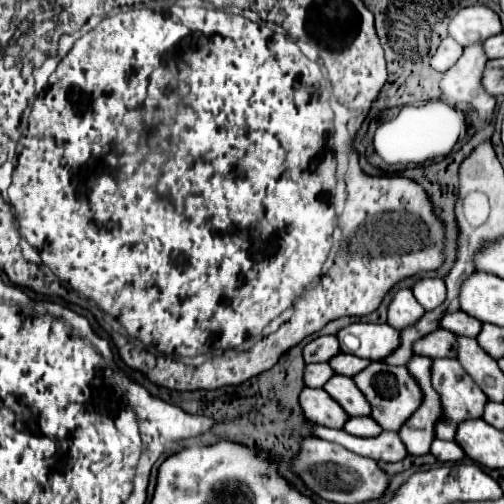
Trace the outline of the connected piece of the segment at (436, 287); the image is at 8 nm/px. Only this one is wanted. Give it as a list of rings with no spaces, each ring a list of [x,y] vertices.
[[[439,277],[415,279],[415,283],[413,283],[413,295],[417,297],[417,301],[427,311],[435,309],[437,305],[441,305],[445,301],[445,283]]]

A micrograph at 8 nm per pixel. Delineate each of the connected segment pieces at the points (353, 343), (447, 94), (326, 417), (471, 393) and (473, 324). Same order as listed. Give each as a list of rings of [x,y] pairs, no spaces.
[[[353,323],[337,333],[343,353],[353,353],[357,357],[379,361],[389,355],[399,343],[399,331],[387,323]]]
[[[481,43],[465,47],[459,61],[443,73],[441,97],[447,105],[467,103],[473,107],[481,121],[489,121],[495,109],[495,99],[487,95],[481,87],[481,73],[485,69],[485,53],[481,53]]]
[[[303,387],[299,395],[299,405],[303,409],[305,419],[317,425],[341,429],[345,425],[345,419],[349,419],[343,407],[335,399],[331,399],[323,389]]]
[[[447,357],[445,359],[433,359],[431,385],[439,393],[441,409],[443,409],[441,419],[437,419],[437,423],[435,423],[435,437],[451,441],[455,437],[457,423],[461,423],[461,421],[465,421],[469,417],[471,419],[481,417],[481,411],[483,411],[483,407],[487,403],[485,393],[473,383],[473,379],[469,379],[469,375],[459,367],[459,363],[455,359],[447,359]]]
[[[453,311],[441,317],[441,327],[455,335],[465,335],[465,337],[477,337],[477,331],[481,331],[481,321],[469,317],[463,311]]]

